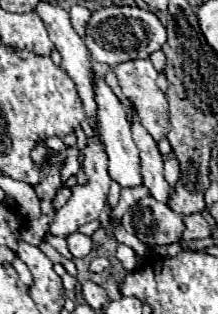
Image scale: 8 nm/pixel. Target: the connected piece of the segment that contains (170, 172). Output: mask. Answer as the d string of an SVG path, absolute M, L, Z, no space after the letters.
M175 155L165 157L165 179L167 179L167 183L171 185L171 189L173 189L175 181L179 179L179 161L177 161Z

